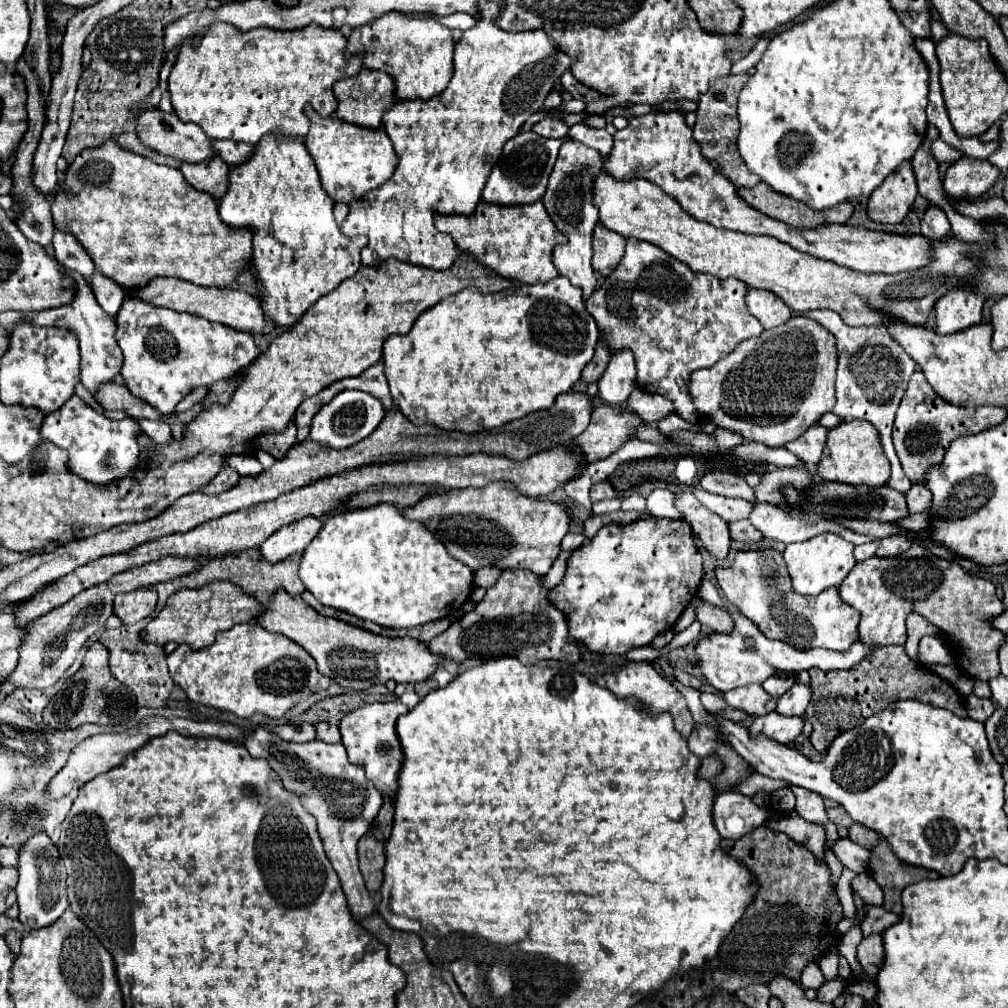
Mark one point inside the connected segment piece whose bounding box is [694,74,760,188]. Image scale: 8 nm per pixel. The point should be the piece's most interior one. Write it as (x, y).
(716, 130)

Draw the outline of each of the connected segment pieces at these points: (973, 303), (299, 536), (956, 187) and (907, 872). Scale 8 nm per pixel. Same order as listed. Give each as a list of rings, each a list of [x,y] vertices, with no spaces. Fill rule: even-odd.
[[[958,286],[950,290],[936,304],[934,332],[946,336],[978,324],[982,320],[982,306],[984,296],[978,296],[972,288]]]
[[[302,518],[294,524],[288,524],[286,528],[280,528],[278,532],[274,532],[274,536],[264,540],[260,552],[268,562],[282,562],[288,556],[302,552],[310,544],[310,540],[320,532],[320,528],[322,522],[318,518]]]
[[[960,158],[954,162],[944,178],[944,190],[958,200],[974,200],[984,194],[1000,176],[1000,170],[988,160]]]
[[[880,838],[878,844],[870,850],[868,872],[878,882],[878,886],[884,890],[884,908],[894,914],[902,912],[900,894],[908,884],[938,878],[938,872],[902,864],[892,854],[892,850],[884,838]]]

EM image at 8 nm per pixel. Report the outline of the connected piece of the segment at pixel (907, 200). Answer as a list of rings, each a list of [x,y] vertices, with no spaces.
[[[910,162],[900,164],[868,200],[868,218],[878,224],[898,224],[910,212],[914,198],[918,196],[916,178]]]

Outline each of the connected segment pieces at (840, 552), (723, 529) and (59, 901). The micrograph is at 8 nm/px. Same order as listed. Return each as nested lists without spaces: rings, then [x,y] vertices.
[[[830,532],[818,534],[806,542],[786,546],[782,556],[786,560],[786,568],[788,568],[788,574],[792,578],[792,588],[798,594],[816,596],[830,586],[840,586],[856,562],[852,550],[854,550],[854,544],[850,544],[844,538],[830,534]]]
[[[692,492],[676,496],[676,508],[684,514],[684,520],[690,524],[694,536],[704,544],[710,556],[726,560],[730,554],[730,530],[728,522],[720,516],[714,516],[706,506],[702,506]]]
[[[44,832],[34,834],[22,846],[18,872],[20,872],[20,880],[18,880],[18,886],[16,886],[18,906],[20,906],[18,920],[30,930],[54,924],[64,914],[64,910],[68,908],[66,868],[64,868],[60,856],[58,856],[58,848],[52,844],[52,840]]]

